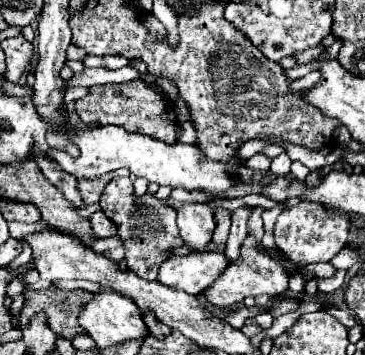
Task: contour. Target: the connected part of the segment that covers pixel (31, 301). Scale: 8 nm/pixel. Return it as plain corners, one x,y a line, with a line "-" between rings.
43,289
43,291
27,291
25,307
21,311
21,329
29,325
29,319
37,311
47,313
49,327
55,335
73,339
83,329
77,325
77,305
91,297
87,291
61,291
61,289

